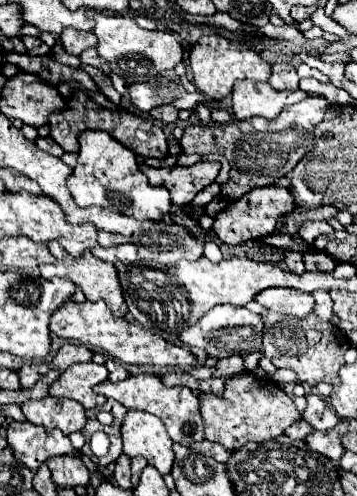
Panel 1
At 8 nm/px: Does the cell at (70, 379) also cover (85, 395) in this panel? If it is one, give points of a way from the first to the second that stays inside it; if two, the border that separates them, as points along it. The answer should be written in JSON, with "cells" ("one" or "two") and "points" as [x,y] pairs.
{"cells":"one","points":[[77,389]]}

